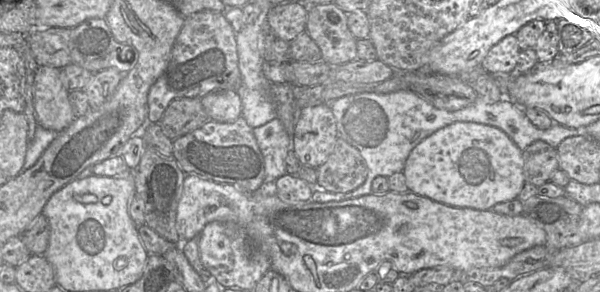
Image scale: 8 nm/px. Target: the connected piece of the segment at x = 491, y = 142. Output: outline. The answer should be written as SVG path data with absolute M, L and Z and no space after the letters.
M465 121L453 122L422 140L410 153L402 173L412 193L452 206L481 210L517 198L526 183L523 150L498 127Z

